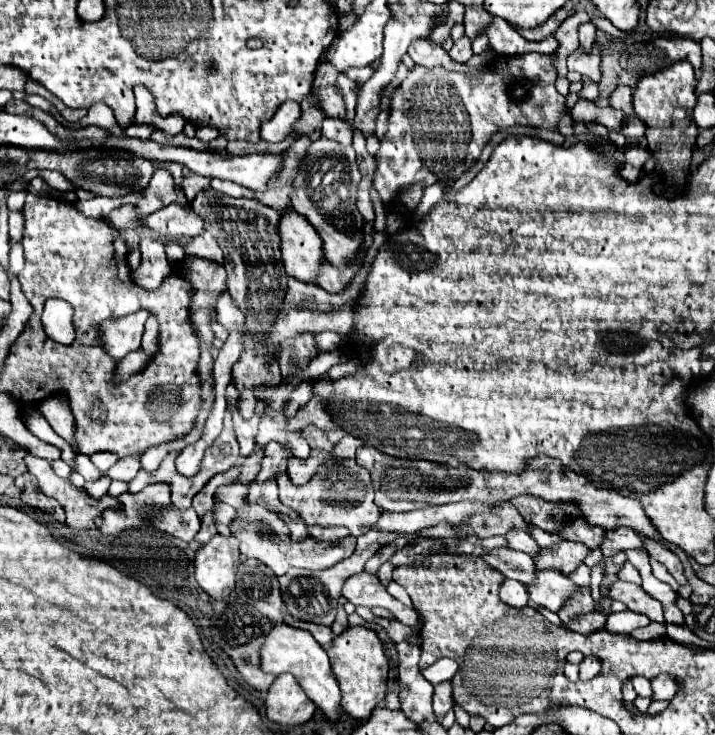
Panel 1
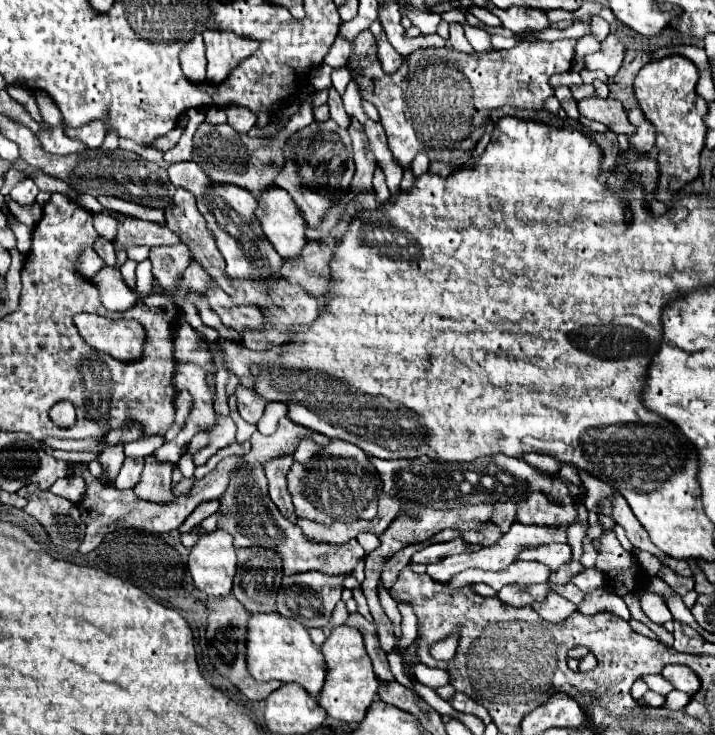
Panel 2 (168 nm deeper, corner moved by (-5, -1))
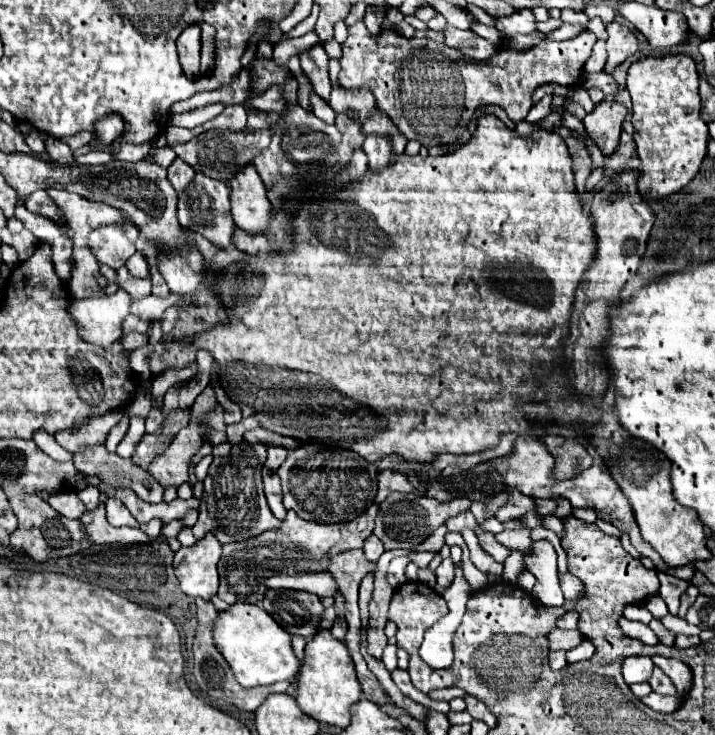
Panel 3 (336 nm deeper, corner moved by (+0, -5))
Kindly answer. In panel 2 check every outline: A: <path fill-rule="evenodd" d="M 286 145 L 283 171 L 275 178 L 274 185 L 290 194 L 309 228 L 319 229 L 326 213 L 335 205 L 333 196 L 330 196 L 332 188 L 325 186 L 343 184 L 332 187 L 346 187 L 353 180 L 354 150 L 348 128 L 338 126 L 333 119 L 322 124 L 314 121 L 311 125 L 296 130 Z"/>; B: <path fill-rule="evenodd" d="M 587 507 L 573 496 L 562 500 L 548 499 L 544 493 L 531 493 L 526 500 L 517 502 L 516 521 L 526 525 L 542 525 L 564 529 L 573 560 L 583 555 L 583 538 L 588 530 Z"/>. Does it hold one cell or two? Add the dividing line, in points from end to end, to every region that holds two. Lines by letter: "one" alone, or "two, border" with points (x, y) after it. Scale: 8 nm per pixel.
A: one
B: two, border (573, 499), (572, 503), (577, 517), (564, 529)

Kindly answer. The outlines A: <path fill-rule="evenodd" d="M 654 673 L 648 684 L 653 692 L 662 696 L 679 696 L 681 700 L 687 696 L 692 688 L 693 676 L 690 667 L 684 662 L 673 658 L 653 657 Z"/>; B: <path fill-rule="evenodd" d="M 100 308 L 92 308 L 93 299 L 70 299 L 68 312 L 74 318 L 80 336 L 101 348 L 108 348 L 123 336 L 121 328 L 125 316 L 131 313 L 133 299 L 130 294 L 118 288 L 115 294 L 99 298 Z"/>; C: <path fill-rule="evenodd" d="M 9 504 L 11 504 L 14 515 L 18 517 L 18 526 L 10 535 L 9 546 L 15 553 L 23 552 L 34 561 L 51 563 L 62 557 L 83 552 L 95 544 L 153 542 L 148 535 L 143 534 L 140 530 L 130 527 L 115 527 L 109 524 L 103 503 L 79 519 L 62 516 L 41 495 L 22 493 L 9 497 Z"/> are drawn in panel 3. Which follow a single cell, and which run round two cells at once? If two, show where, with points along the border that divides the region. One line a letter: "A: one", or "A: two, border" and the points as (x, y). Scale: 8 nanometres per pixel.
A: two, border (655, 667), (657, 666), (670, 679), (677, 694)
B: one
C: two, border (78, 519), (84, 523), (86, 534), (95, 543)

